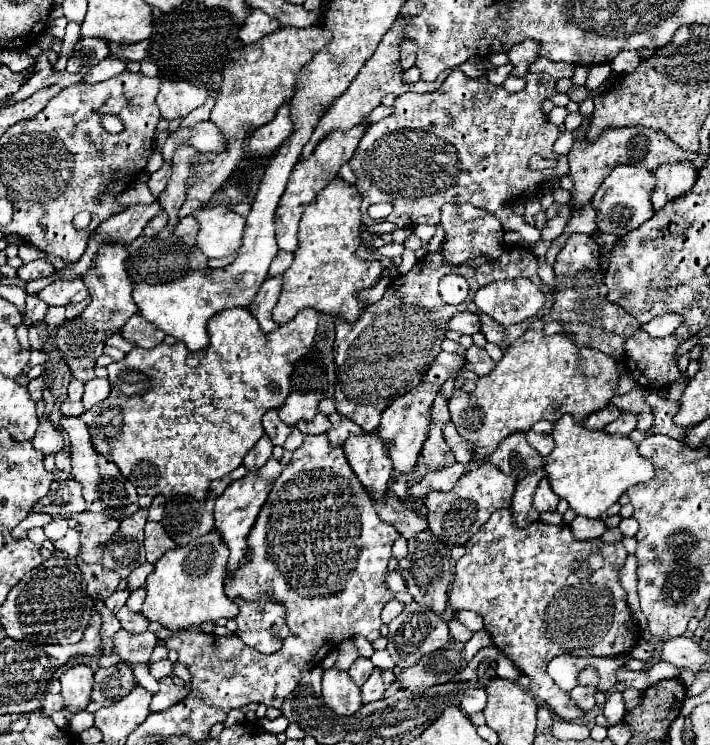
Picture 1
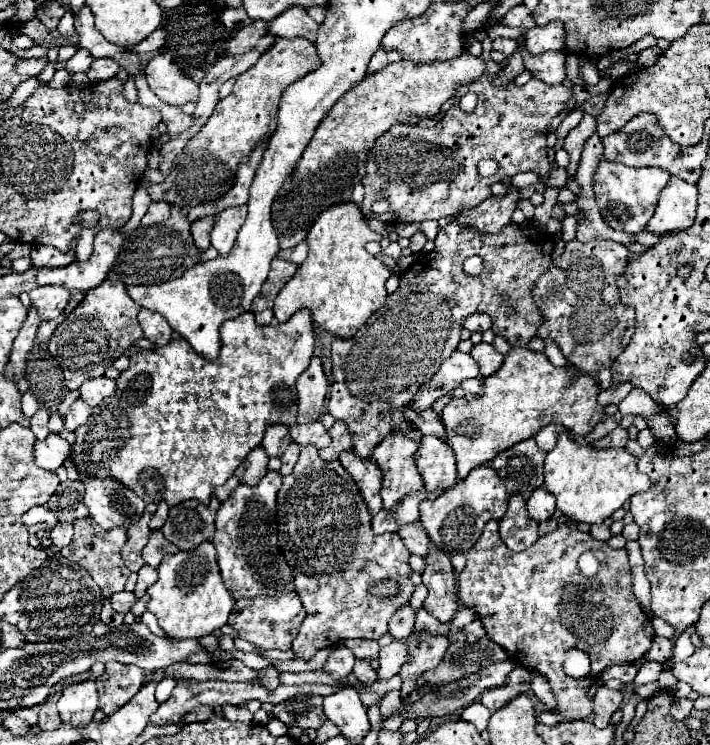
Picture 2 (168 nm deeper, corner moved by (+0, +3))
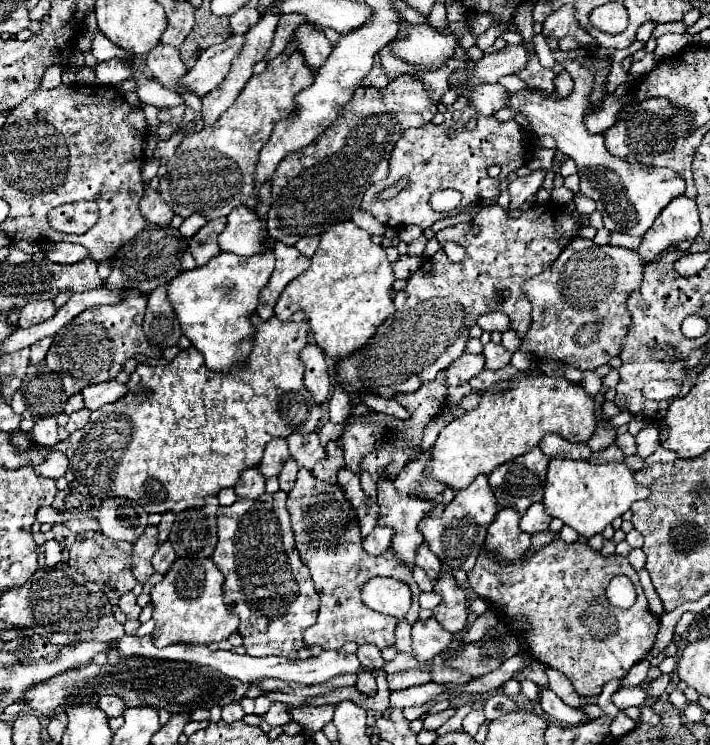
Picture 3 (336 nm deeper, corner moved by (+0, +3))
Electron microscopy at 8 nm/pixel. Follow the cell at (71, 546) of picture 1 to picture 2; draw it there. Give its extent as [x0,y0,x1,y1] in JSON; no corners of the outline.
[50,523,74,550]

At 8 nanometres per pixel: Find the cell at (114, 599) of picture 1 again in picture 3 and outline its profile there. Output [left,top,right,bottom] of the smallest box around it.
[118,591,142,619]

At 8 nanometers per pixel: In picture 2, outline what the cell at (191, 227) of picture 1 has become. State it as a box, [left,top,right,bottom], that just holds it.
[192,215,214,251]

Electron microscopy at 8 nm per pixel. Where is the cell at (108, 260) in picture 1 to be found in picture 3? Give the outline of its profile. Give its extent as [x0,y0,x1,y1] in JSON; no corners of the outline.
[46,289,162,397]

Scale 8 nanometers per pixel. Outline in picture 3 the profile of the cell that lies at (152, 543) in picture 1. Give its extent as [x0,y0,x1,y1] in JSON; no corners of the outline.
[152,541,176,573]

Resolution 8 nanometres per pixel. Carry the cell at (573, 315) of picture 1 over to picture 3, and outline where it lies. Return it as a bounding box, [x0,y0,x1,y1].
[520,237,642,371]

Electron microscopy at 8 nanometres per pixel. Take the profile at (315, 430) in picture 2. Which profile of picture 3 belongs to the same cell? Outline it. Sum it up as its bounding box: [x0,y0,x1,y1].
[288,431,326,471]

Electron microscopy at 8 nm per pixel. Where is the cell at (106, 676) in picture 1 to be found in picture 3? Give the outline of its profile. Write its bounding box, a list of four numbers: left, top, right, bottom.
[98,695,126,717]

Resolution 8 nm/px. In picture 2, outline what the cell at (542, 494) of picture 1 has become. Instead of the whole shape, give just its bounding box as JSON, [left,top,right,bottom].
[528,487,556,523]

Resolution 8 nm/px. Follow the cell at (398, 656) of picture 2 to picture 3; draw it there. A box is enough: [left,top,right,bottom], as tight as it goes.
[412,617,452,661]

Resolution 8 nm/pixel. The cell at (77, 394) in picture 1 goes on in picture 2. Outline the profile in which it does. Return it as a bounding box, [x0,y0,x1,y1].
[64,399,90,431]

